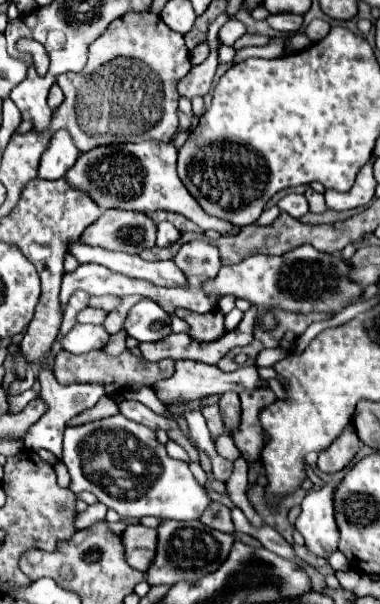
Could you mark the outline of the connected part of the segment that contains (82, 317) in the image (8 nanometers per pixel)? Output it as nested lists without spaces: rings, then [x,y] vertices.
[[[84,308],[78,312],[76,322],[78,324],[102,324],[106,318],[106,314],[102,310],[94,310],[94,308]]]

